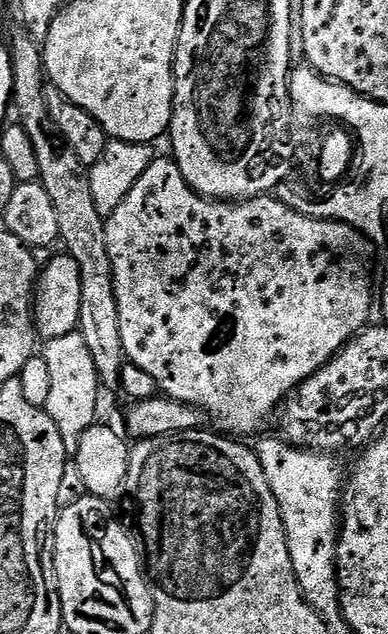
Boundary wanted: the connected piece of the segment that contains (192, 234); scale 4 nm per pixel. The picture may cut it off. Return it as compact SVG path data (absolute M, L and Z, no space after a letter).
M171 156L153 157L150 168L146 168L146 172L142 172L142 176L138 176L138 180L134 184L134 188L130 188L130 192L126 192L126 200L122 200L122 204L118 204L118 208L114 208L112 214L107 215L104 220L104 231L106 232L106 252L110 252L110 264L112 265L112 279L114 280L114 292L118 300L118 320L122 324L122 348L124 349L124 357L129 362L133 362L138 368L142 368L142 372L150 372L150 376L154 376L156 385L161 395L173 398L179 402L184 402L187 406L194 406L197 410L208 414L217 422L219 429L228 436L244 436L240 434L256 434L259 435L264 425L268 422L268 417L272 413L277 413L278 407L295 391L296 387L301 386L310 376L314 376L314 372L318 372L324 365L329 362L334 355L338 353L350 340L356 337L361 330L369 325L368 317L372 314L372 278L368 275L368 262L364 259L364 246L362 235L359 230L348 225L346 222L338 222L331 218L314 218L311 213L295 210L292 206L287 206L284 202L272 198L276 196L261 196L258 198L246 198L240 201L236 200L217 200L215 198L203 198L194 188L190 188L190 184L186 184L186 180L182 176L182 172L178 168L176 159Z

